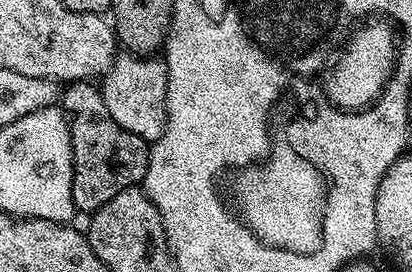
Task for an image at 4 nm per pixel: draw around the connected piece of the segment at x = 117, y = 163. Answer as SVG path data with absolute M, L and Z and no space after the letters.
M93 81L69 83L61 91L60 106L69 119L71 152L74 159L72 200L75 211L99 210L116 192L137 186L146 174L148 143L140 136L132 136L108 113L102 91Z

